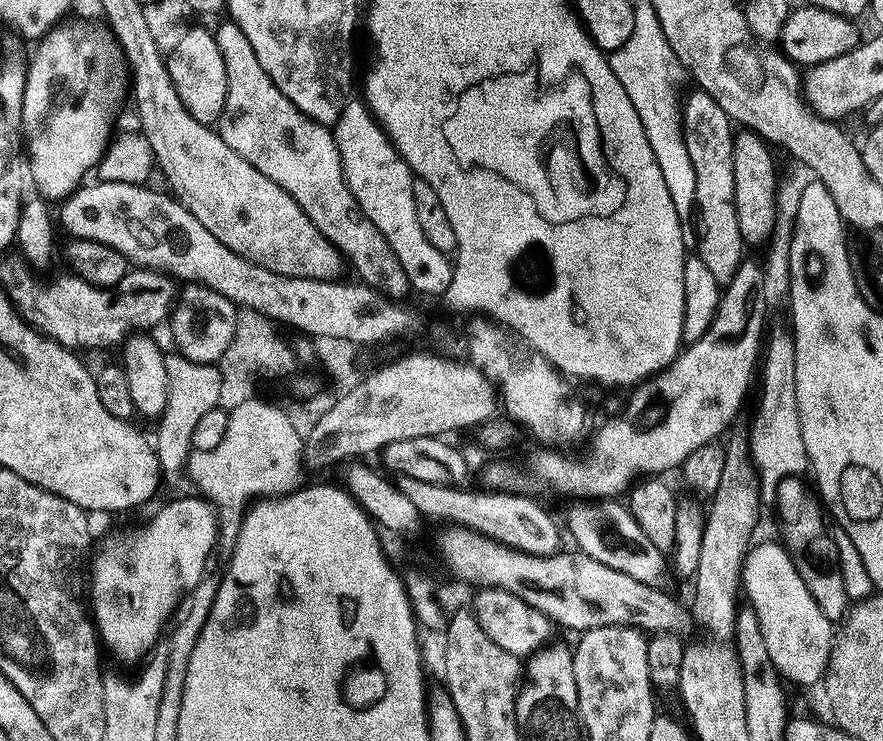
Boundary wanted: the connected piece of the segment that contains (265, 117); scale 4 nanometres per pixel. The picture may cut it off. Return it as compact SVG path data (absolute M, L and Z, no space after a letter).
M225 23L224 36L216 36L226 62L226 106L218 131L221 138L258 174L266 174L274 186L282 186L306 215L316 230L336 247L337 252L357 272L359 279L369 288L375 288L389 298L404 298L410 292L408 275L398 262L398 254L390 250L390 242L382 238L382 230L364 216L358 206L342 166L342 154L336 145L335 135L325 125L314 122L274 86L270 74L262 70L254 46L240 27Z

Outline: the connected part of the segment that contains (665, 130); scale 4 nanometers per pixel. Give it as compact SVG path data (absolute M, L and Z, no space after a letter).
M637 3L635 10L634 34L630 37L630 42L626 42L622 50L613 52L610 56L614 78L618 78L622 86L626 86L626 94L630 94L634 110L638 110L642 118L642 126L646 126L646 138L650 138L654 158L658 158L658 166L662 166L662 178L666 178L666 186L670 186L674 210L678 210L678 218L688 230L694 224L698 178L694 178L694 166L691 165L690 154L686 151L682 95L676 89L676 83L682 77L680 59L674 54L670 42L666 42L662 22L658 22L658 14L652 3Z

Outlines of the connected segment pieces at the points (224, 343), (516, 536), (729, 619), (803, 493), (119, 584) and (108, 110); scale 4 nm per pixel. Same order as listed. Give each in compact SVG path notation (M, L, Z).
M189 283L185 288L188 289L179 293L170 317L172 336L178 346L176 348L180 355L192 363L219 365L234 341L238 309L225 296L202 284Z
M401 475L395 477L394 483L398 490L402 490L402 494L406 494L406 498L410 498L410 502L414 502L414 506L418 506L425 521L446 520L445 523L468 528L527 556L554 556L561 551L560 528L555 518L532 500L516 500L520 498L512 494L479 496L463 487L432 485Z
M742 435L727 445L725 474L722 476L715 496L711 497L704 523L702 538L702 558L698 562L698 570L694 577L696 583L696 608L694 615L712 636L720 640L731 641L736 635L736 594L742 586L744 562L753 547L752 535L760 524L760 496L762 489L752 464L752 452L748 448L747 439Z
M793 478L785 481L778 489L778 497L780 496L780 524L784 527L784 537L782 537L782 540L788 551L795 557L796 569L802 574L802 582L806 582L806 586L810 590L814 602L818 602L822 614L826 614L826 618L831 624L840 626L843 625L850 611L846 584L842 582L840 563L836 557L836 546L830 542L829 537L826 535L826 528L824 532L825 509L822 507L821 501L813 493L813 497L808 493L808 488L803 484L804 482L803 479Z
M196 494L191 495L185 500L166 505L141 532L125 540L116 540L106 545L100 553L95 553L90 568L90 608L94 620L104 620L104 628L99 635L105 645L111 646L115 640L136 640L136 644L140 644L141 653L147 653L152 643L159 638L164 619L176 607L179 609L185 597L204 581L209 571L208 559L214 556L218 548L220 522L216 518L216 509L207 500Z
M64 22L48 33L43 40L39 41L36 57L26 68L28 81L24 91L24 127L22 129L23 139L26 141L26 152L30 157L30 180L37 190L48 202L63 202L79 190L89 179L88 175L95 173L103 160L105 153L109 151L110 141L113 139L112 119L116 116L116 111L120 108L120 103L124 100L124 90L130 84L130 65L124 57L124 50L120 47L120 41L116 39L115 32L111 28L100 22Z

